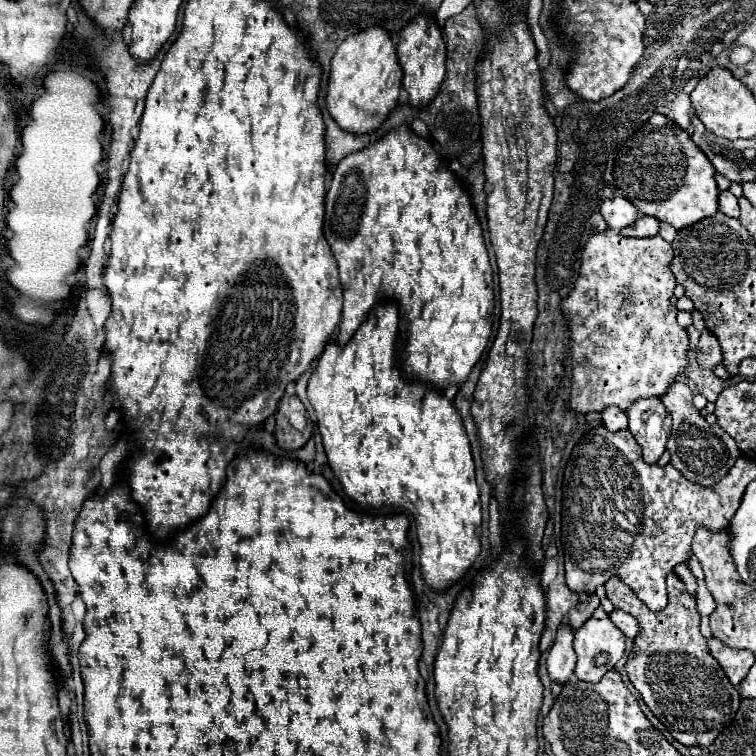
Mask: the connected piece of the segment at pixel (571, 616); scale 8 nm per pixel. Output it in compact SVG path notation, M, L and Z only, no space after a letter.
M590 594L590 600L588 602L580 602L576 608L572 608L566 616L566 622L570 624L572 630L578 630L590 616L592 612L600 606L600 600L596 598L596 594Z

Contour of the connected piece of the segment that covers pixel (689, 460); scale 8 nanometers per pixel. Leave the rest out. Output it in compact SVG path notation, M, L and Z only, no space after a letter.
M682 382L672 384L670 392L662 396L662 402L674 420L672 436L668 440L668 452L672 456L672 466L678 468L694 484L700 484L700 486L718 484L718 480L722 480L730 472L730 468L742 454L736 442L726 432L722 432L718 424L708 424L700 416L700 412L692 404L692 390L686 384Z

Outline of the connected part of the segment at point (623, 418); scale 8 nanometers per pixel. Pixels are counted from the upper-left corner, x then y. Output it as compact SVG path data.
M608 408L604 414L602 414L602 422L606 428L610 428L610 432L618 432L622 428L628 426L628 416L622 414L620 410L616 408Z

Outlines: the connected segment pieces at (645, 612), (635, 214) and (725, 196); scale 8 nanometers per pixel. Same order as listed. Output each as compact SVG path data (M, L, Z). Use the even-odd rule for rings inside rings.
M674 572L668 576L668 606L658 612L652 612L620 580L610 580L604 586L608 600L618 610L632 614L640 624L640 634L634 640L632 656L626 662L630 682L674 740L684 746L710 746L712 740L734 718L740 706L740 694L730 680L726 680L726 674L714 656L710 656L706 638L700 634L696 598L686 592L684 584Z
M614 196L614 198L602 202L602 216L612 230L622 230L622 228L634 224L640 218L640 212L630 200L626 200L622 196Z
M726 190L726 192L720 192L720 212L724 212L726 216L732 216L732 218L738 218L740 216L740 206L738 206L738 200L736 196Z

